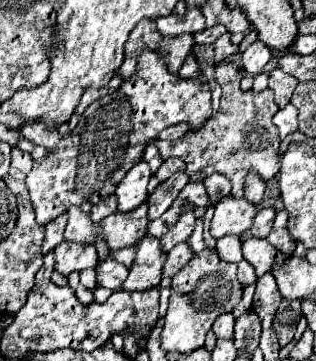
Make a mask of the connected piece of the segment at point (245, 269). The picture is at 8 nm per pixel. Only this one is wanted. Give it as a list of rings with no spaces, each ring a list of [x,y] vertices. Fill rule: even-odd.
[[[246,260],[238,262],[238,280],[242,282],[242,286],[248,286],[248,284],[254,284],[256,282],[254,268]]]

